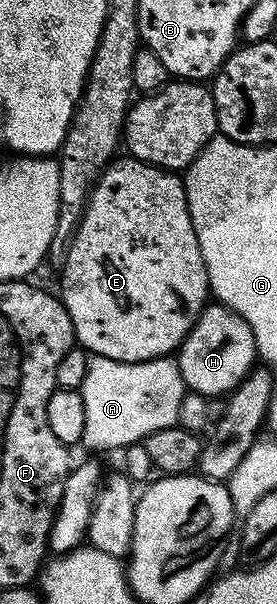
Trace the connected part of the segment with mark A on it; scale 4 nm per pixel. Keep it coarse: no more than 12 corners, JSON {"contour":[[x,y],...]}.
{"contour":[[173,357],[89,361],[81,445],[119,450],[177,425]]}

